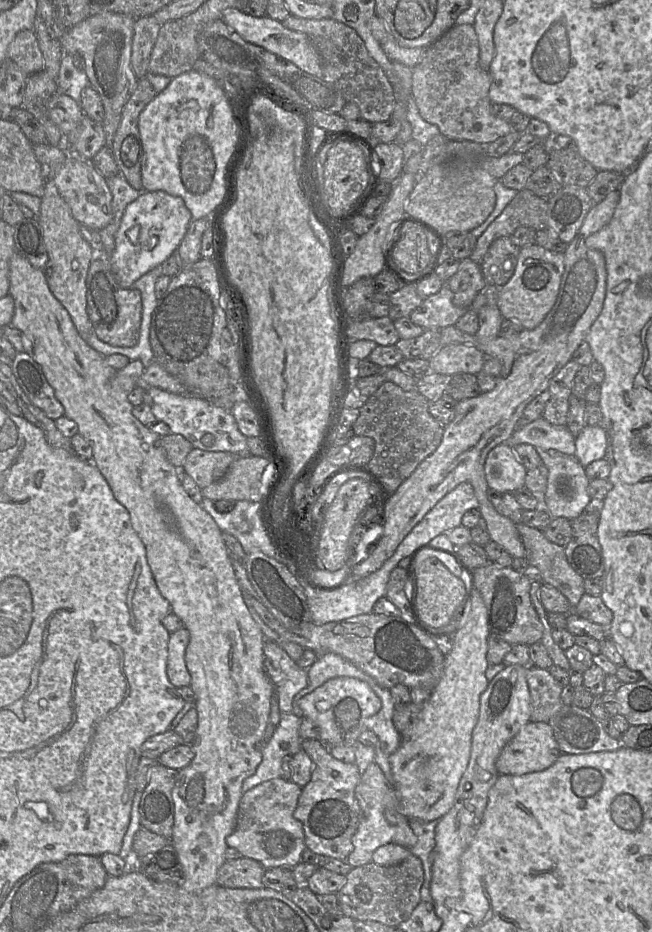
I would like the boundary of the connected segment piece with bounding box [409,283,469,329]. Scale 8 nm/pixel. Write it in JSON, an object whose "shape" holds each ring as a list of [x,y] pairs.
{"shape":[[[444,283],[436,294],[422,300],[409,319],[424,329],[442,329],[454,326],[467,309],[453,303],[453,293]]]}

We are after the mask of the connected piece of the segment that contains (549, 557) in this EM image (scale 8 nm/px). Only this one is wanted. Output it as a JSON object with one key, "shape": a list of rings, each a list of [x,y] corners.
{"shape":[[[516,524],[528,565],[538,569],[542,585],[560,591],[574,608],[584,592],[584,579],[568,563],[564,547],[550,542],[543,531]]]}

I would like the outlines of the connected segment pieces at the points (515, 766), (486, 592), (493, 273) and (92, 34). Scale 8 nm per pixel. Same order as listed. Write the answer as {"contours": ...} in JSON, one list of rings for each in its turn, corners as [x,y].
{"contours":[[[[529,722],[505,745],[496,760],[496,769],[503,775],[524,775],[552,766],[561,752],[548,722]]],[[[488,564],[475,568],[475,584],[488,611],[489,630],[511,645],[532,645],[543,637],[543,625],[530,596],[531,580],[512,567]]],[[[500,237],[492,242],[480,263],[489,289],[500,288],[511,278],[519,249],[509,237]]],[[[105,12],[90,15],[87,19],[67,28],[59,42],[65,53],[80,54],[85,61],[85,72],[90,85],[99,93],[104,109],[103,127],[106,145],[112,147],[115,133],[120,125],[123,108],[134,93],[138,78],[131,66],[132,41],[135,18],[129,15]]]]}

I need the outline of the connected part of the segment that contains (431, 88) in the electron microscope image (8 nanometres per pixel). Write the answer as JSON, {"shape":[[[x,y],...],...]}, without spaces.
{"shape":[[[455,24],[433,44],[428,46],[422,60],[413,67],[412,97],[420,115],[436,125],[449,140],[473,141],[487,145],[514,130],[507,120],[496,117],[491,111],[489,89],[491,75],[479,63],[479,43],[475,28],[471,24]]]}

